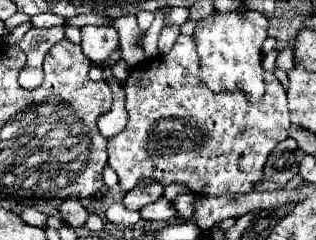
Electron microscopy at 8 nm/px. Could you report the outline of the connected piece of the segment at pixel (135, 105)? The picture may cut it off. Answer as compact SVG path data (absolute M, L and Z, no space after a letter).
M179 35L173 49L167 55L145 61L129 71L125 81L127 113L129 121L125 129L107 139L109 167L119 177L119 187L129 191L139 179L159 179L163 185L185 183L195 195L223 195L223 193L249 193L253 183L263 177L263 165L267 155L279 141L289 137L289 109L283 85L271 71L263 71L265 93L255 105L243 97L237 89L213 93L199 81L199 57L193 37Z

